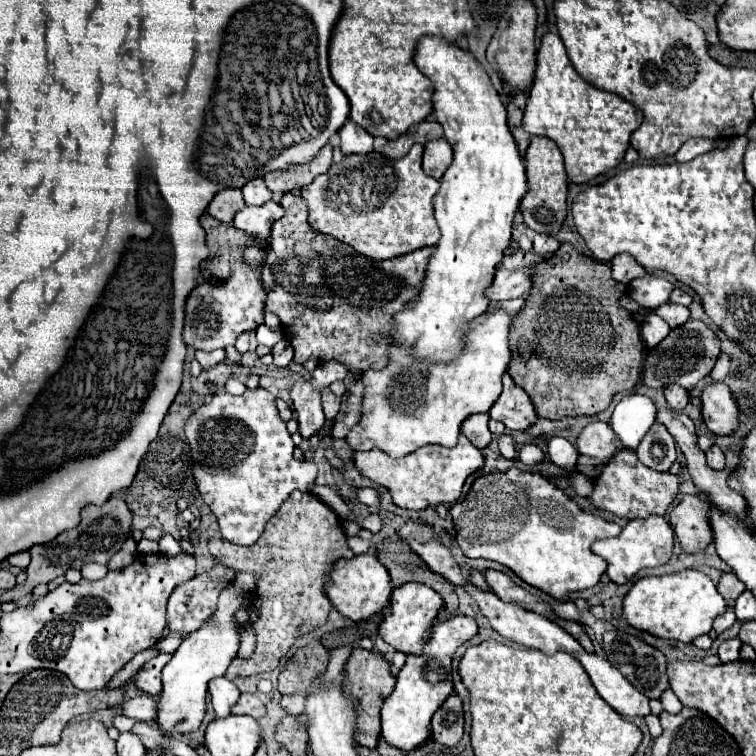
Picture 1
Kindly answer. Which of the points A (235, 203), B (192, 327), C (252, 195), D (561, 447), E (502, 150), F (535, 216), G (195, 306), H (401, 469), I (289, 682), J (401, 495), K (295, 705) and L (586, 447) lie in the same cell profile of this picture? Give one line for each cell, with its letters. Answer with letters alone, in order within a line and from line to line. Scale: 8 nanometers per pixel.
A
B G
C
D
E
F
H J
I
K
L

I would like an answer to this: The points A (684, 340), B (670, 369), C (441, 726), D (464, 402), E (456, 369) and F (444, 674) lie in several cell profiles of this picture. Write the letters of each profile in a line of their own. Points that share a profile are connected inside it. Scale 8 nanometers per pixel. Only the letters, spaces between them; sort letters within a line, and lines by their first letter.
A B
C
D E
F

